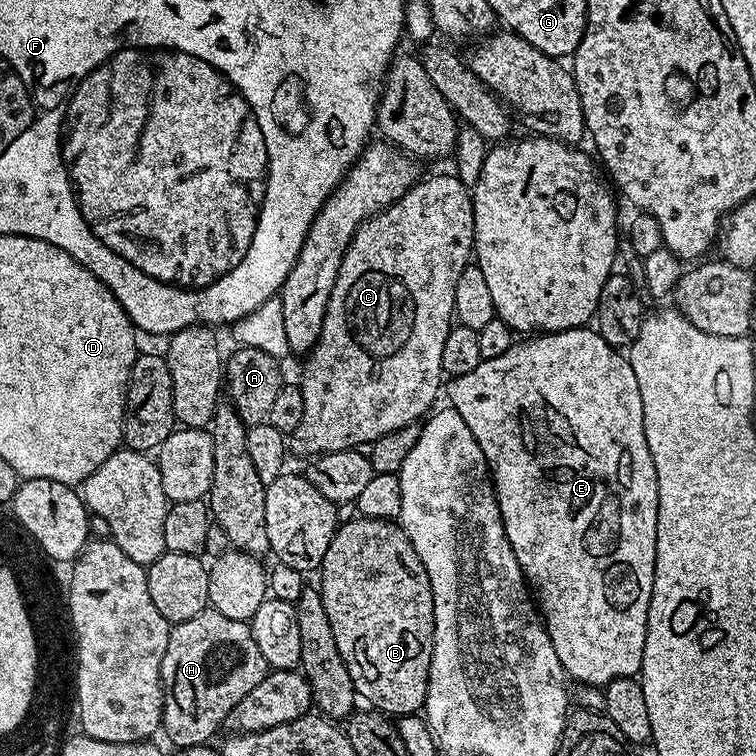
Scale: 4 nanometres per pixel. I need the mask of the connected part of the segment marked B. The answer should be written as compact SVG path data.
M353 518L343 521L337 527L334 538L326 550L326 558L320 563L318 569L318 591L322 598L322 606L326 606L326 618L330 618L330 630L334 630L334 642L338 642L338 654L342 654L342 662L346 662L346 670L350 670L350 678L356 687L357 697L369 700L373 709L387 714L392 718L411 716L419 713L424 707L426 690L428 689L428 675L430 662L434 650L434 594L430 590L430 578L426 574L426 566L422 566L422 558L418 558L418 550L410 542L399 523L390 520L366 520Z

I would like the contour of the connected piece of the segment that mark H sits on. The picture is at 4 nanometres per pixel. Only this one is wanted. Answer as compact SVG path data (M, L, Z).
M209 606L202 610L202 614L186 618L186 622L171 625L160 671L160 685L164 687L163 735L168 735L169 742L177 749L207 745L211 736L221 731L226 714L230 714L230 710L234 710L234 706L238 706L238 702L242 702L242 698L246 698L269 671L262 650L258 650L258 642L254 642L249 621L226 618L226 614L218 614L218 610Z

